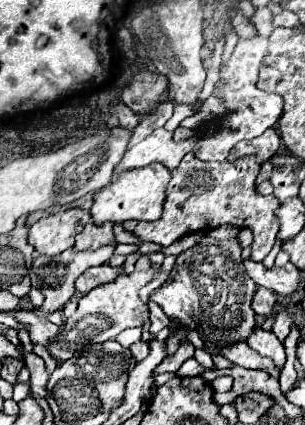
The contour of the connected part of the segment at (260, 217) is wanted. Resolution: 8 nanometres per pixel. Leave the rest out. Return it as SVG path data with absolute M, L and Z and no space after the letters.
M188 153L176 169L172 169L172 181L166 187L164 213L158 221L140 221L132 231L140 241L152 241L162 247L172 245L184 235L194 231L210 231L224 223L236 227L250 227L254 233L252 253L254 261L262 261L274 247L278 235L278 219L274 211L280 203L273 194L263 196L256 191L256 177L260 165L254 157L240 158L234 163L210 163L200 161Z

